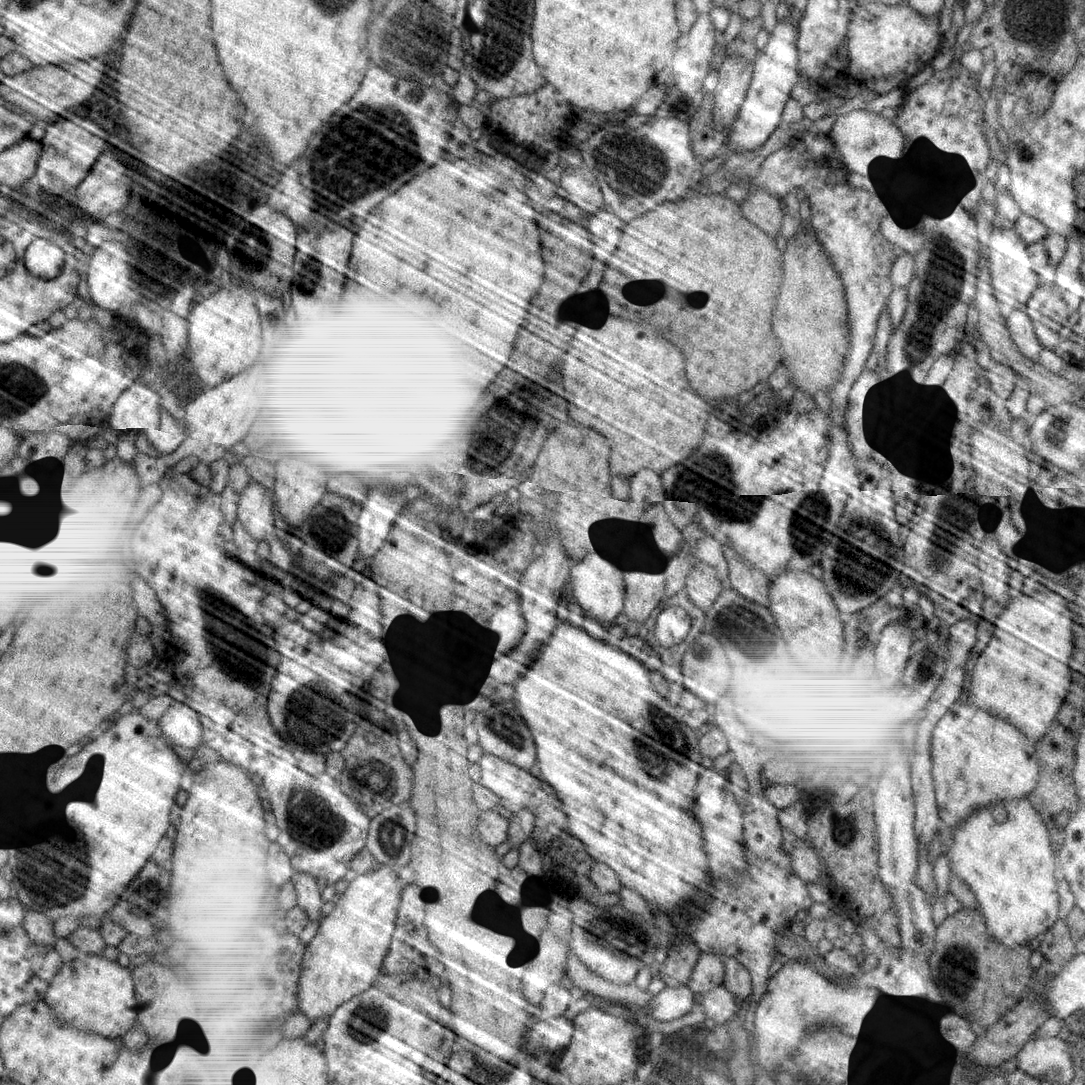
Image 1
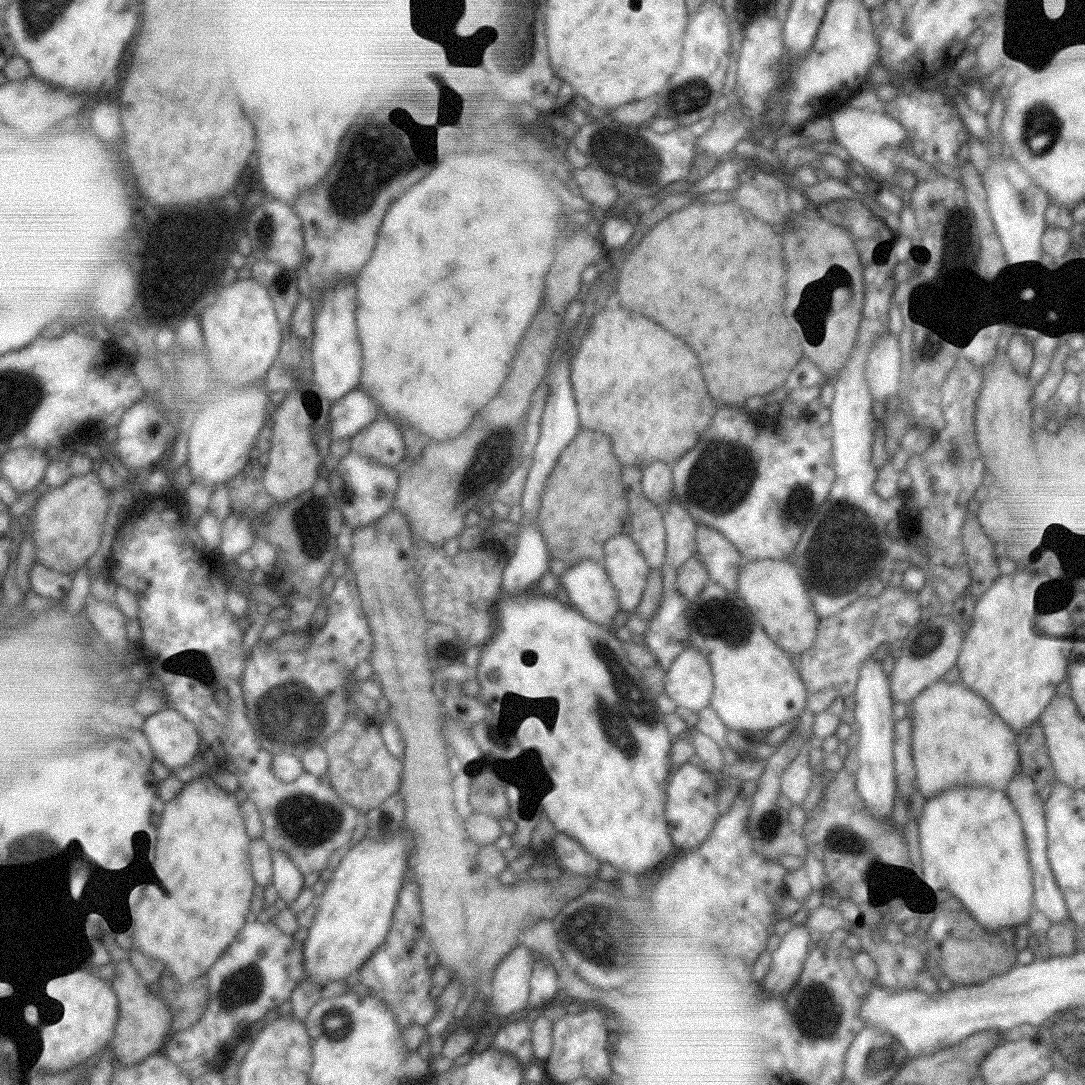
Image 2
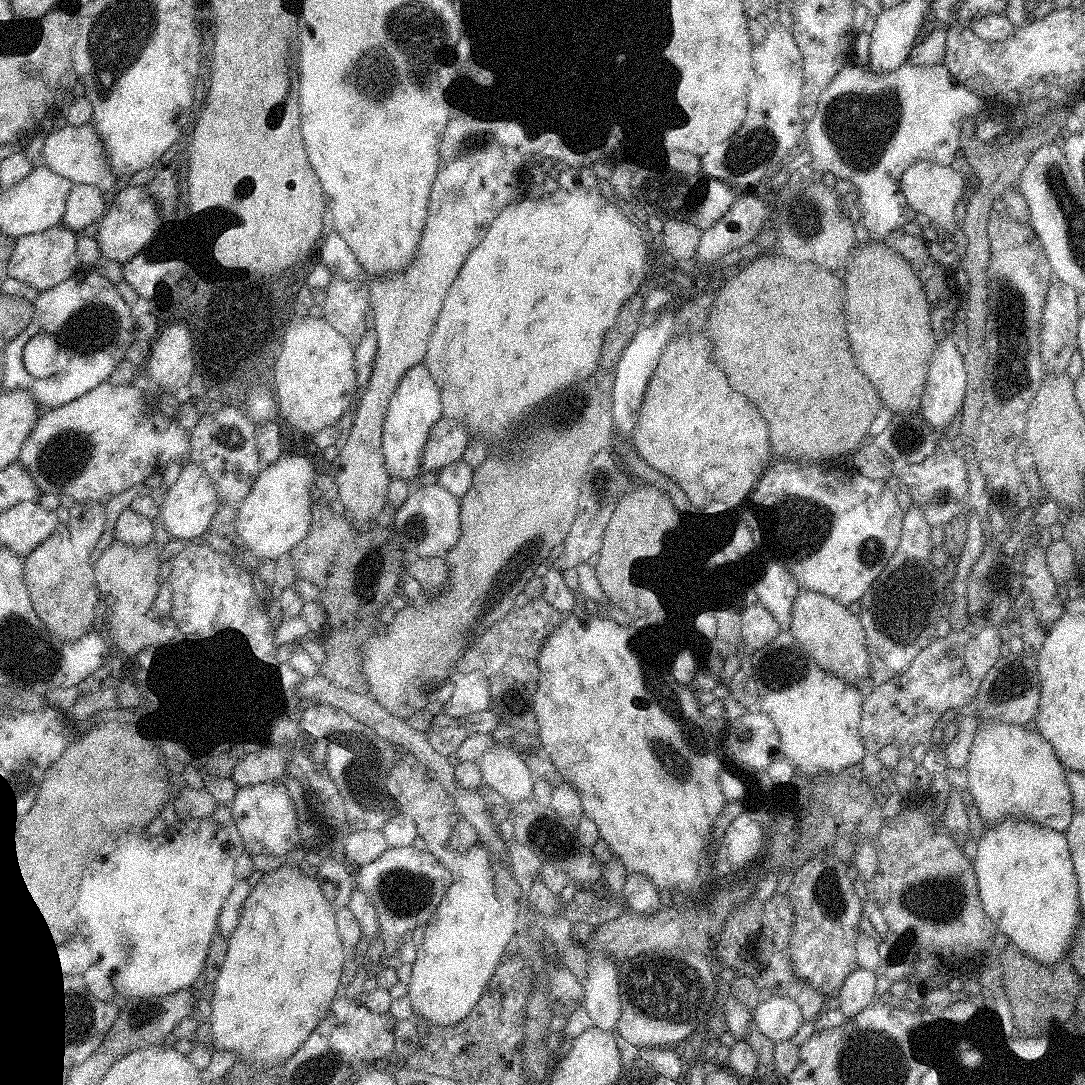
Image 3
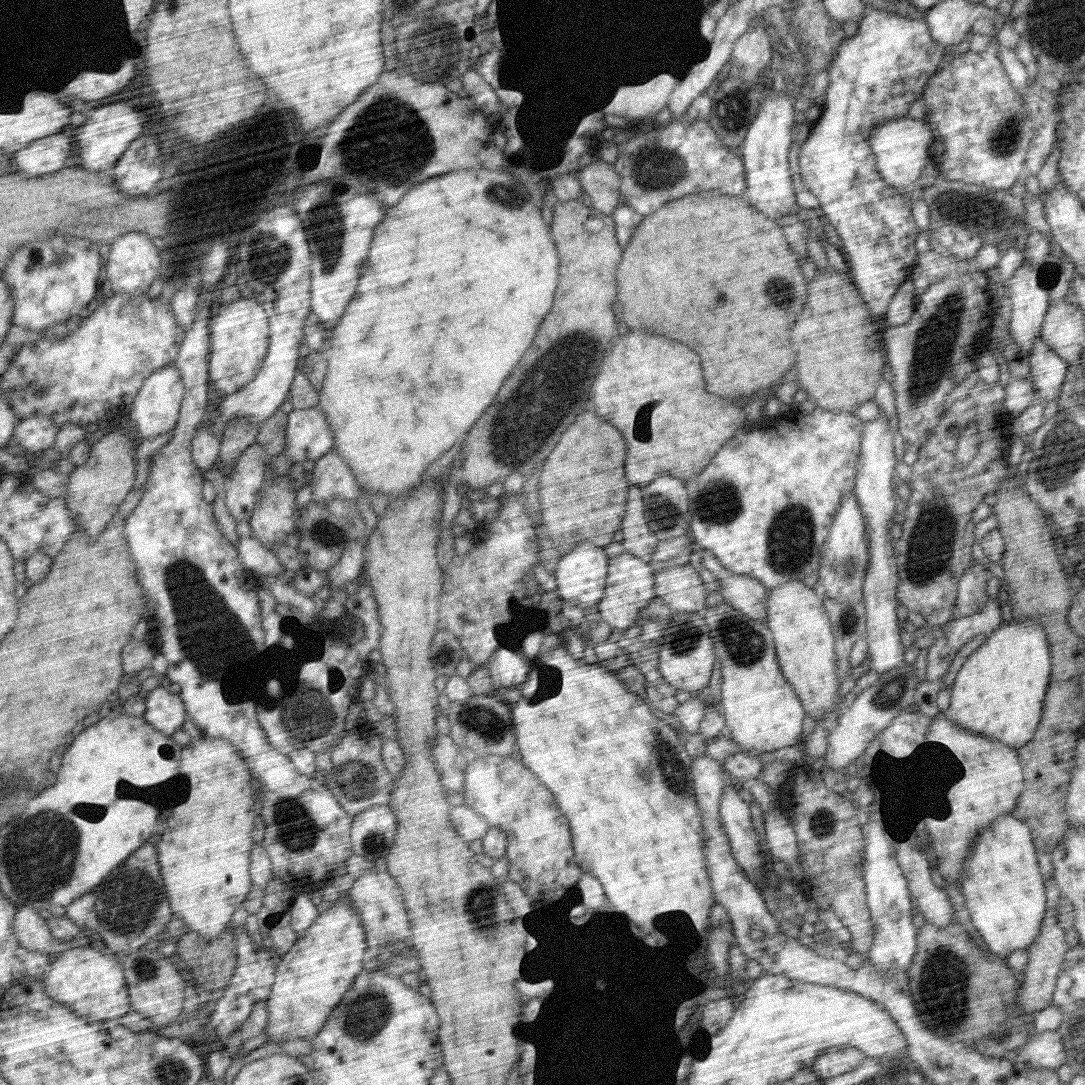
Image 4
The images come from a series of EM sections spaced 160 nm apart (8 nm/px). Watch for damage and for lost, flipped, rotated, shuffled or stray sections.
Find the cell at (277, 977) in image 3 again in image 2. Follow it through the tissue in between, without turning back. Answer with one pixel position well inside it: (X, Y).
(197, 897)

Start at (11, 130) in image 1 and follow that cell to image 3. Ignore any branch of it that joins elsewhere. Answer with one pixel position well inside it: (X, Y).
(38, 203)

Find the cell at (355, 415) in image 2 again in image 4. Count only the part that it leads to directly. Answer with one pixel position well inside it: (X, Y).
(307, 439)

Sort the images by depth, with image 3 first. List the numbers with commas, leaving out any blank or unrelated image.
3, 2, 1, 4

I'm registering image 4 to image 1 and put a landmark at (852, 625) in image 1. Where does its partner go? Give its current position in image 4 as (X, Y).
(837, 624)

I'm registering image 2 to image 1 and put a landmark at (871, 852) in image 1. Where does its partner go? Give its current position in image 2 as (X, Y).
(856, 851)

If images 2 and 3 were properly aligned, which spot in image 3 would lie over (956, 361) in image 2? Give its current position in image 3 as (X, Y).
(1027, 417)

